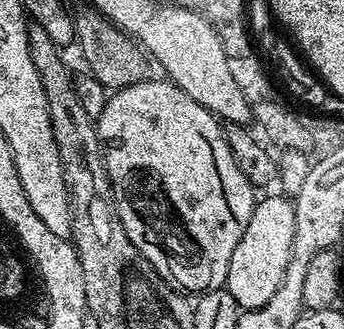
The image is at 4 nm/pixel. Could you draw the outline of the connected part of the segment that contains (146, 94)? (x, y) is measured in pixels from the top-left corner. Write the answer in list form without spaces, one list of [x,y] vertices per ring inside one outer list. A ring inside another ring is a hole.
[[[150,77],[139,84],[114,90],[109,95],[103,113],[95,120],[97,135],[101,138],[105,157],[105,168],[113,189],[113,200],[117,206],[119,221],[123,221],[123,229],[127,229],[127,237],[131,237],[131,245],[135,245],[135,249],[139,249],[139,253],[143,253],[143,257],[153,267],[154,273],[165,284],[182,293],[220,291],[225,286],[227,269],[231,265],[231,253],[235,253],[235,245],[239,245],[239,237],[243,237],[243,229],[247,229],[247,221],[251,221],[255,202],[255,194],[253,195],[255,187],[249,183],[242,170],[236,165],[235,157],[232,156],[231,149],[228,147],[222,124],[217,116],[212,115],[203,105],[199,105],[199,101],[187,97],[187,93],[183,93],[183,89],[179,89],[171,81],[161,79]]]

